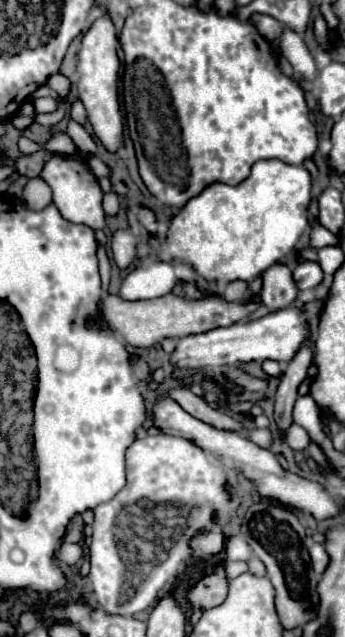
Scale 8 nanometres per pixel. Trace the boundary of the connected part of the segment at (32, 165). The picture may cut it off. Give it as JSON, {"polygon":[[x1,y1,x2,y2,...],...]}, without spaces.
{"polygon":[[39,149,31,155,25,155,25,157,19,157,17,159,17,171,19,175,25,175,25,177,39,177,41,175,41,169,45,167,45,163,53,157,55,153,47,151,47,149]]}

